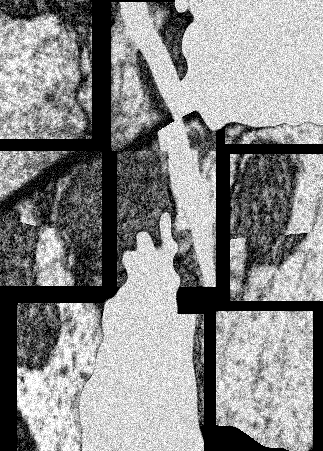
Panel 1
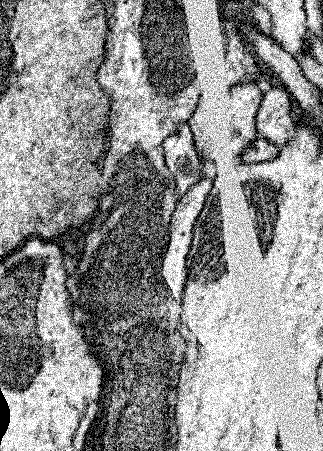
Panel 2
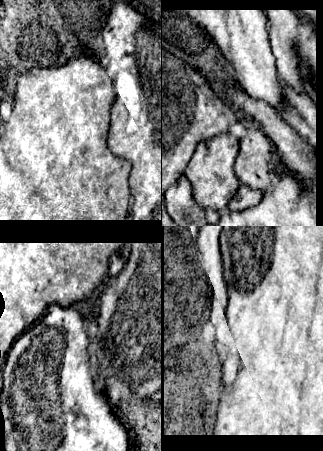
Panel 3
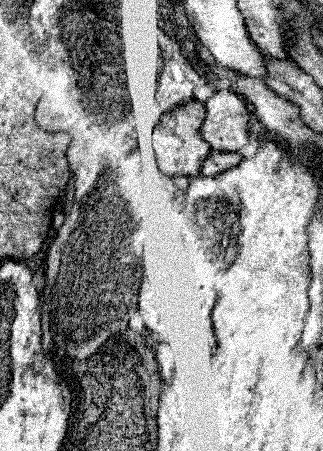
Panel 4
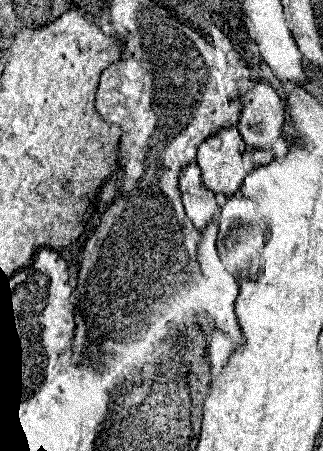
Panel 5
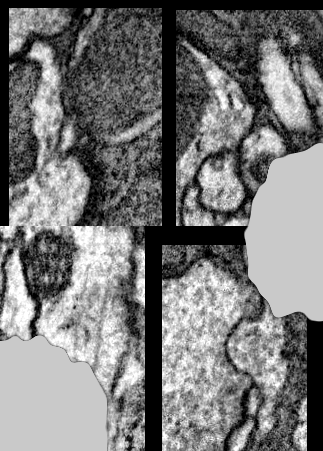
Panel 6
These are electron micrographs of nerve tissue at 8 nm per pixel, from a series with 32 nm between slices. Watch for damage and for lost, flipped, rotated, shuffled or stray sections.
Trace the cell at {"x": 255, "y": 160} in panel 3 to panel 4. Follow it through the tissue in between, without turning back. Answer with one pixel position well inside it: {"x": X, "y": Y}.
{"x": 223, "y": 128}

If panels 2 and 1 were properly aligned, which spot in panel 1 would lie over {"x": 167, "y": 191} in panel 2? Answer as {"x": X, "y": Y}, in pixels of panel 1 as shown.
{"x": 162, "y": 159}

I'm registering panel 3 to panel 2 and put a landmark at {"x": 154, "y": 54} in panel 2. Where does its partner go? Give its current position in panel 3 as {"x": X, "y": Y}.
{"x": 153, "y": 89}

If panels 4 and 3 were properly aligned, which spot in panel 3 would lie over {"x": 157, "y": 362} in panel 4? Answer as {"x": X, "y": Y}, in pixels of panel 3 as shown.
{"x": 221, "y": 378}

